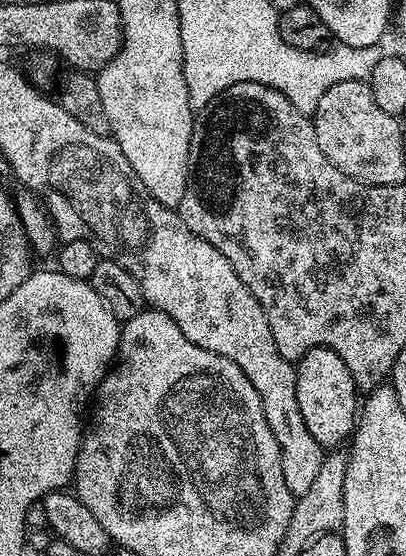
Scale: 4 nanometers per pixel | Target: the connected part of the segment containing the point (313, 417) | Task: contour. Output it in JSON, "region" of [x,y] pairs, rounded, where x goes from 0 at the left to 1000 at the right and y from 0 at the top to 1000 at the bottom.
{"region":[[[800,622],[773,626],[744,638],[736,651],[727,653],[729,662],[729,703],[734,705],[734,736],[744,739],[744,755],[754,772],[783,799],[800,806],[837,806],[860,793],[872,768],[882,757],[882,696],[877,685],[862,676],[862,662],[842,655],[842,640]]]}

